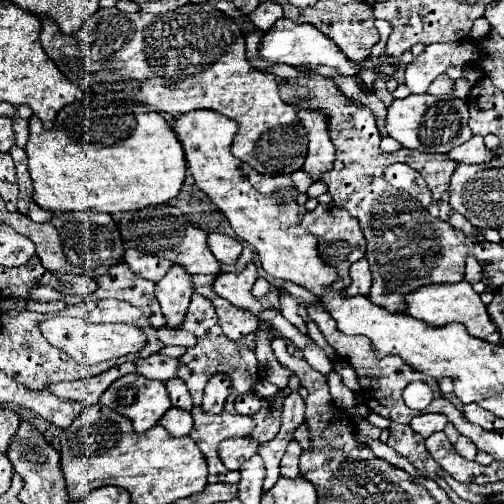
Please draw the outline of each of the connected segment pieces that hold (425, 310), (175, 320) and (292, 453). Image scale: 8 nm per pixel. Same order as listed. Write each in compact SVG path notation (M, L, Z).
M460 281L456 285L434 285L434 287L422 287L408 295L408 313L414 319L420 319L432 327L444 327L446 323L464 323L468 333L474 337L480 337L488 343L500 343L498 329L494 321L490 319L486 305L480 301L480 295L470 287L470 283Z
M172 265L172 269L156 283L156 299L162 307L168 327L176 329L182 323L182 315L186 313L192 295L192 275L186 273L182 265Z
M292 439L288 443L288 449L286 449L286 453L282 457L282 463L280 463L282 477L290 477L290 479L300 477L300 471L298 471L298 457L300 457L300 453L302 453L302 447L298 445L298 441Z

